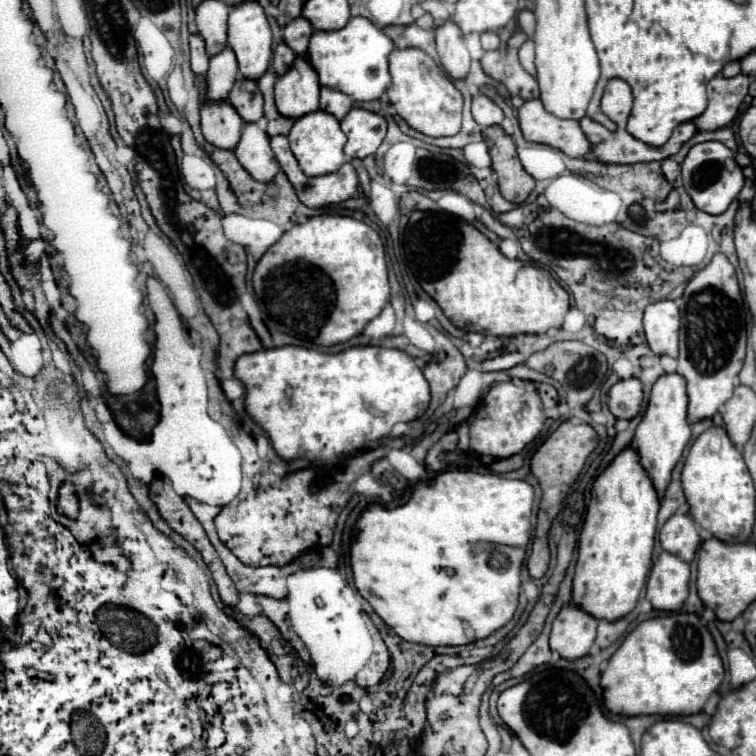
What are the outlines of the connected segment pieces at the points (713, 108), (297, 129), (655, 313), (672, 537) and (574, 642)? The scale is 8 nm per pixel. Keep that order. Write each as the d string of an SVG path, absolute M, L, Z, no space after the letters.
M738 74L734 78L714 76L708 82L708 108L694 118L698 130L718 130L728 126L742 104L742 100L748 94L750 76Z
M316 110L316 112L296 118L296 122L288 134L288 140L290 140L290 150L298 158L298 164L306 176L330 174L344 164L342 148L346 144L346 136L340 130L340 122L330 112Z
M658 300L644 310L644 332L654 354L678 356L680 312L674 300Z
M688 514L670 516L660 530L660 546L670 554L678 554L684 562L692 562L698 544L698 528Z
M564 604L552 624L550 648L568 660L586 656L590 652L590 646L594 644L596 628L598 620L594 616L578 606Z

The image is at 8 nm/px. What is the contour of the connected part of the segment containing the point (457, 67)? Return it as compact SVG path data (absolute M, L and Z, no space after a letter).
M448 20L440 26L434 26L434 36L436 36L436 50L444 70L452 78L466 78L470 70L470 52L466 48L466 40L460 26Z

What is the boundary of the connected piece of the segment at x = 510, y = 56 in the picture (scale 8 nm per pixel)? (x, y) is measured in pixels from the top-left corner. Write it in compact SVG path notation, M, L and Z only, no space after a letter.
M516 32L508 40L508 52L506 54L484 52L482 66L486 74L504 82L512 96L522 96L524 100L532 100L540 96L540 90L538 90L538 82L518 62L518 48L522 46L524 40L526 40L526 34Z

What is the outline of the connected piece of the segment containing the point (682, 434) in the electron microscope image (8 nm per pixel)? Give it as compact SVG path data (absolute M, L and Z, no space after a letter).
M662 374L650 392L650 400L646 406L646 412L636 428L636 448L642 458L642 466L648 470L658 496L662 498L664 488L670 482L672 468L682 458L682 452L690 440L690 422L688 422L688 390L686 390L686 378L680 374Z

